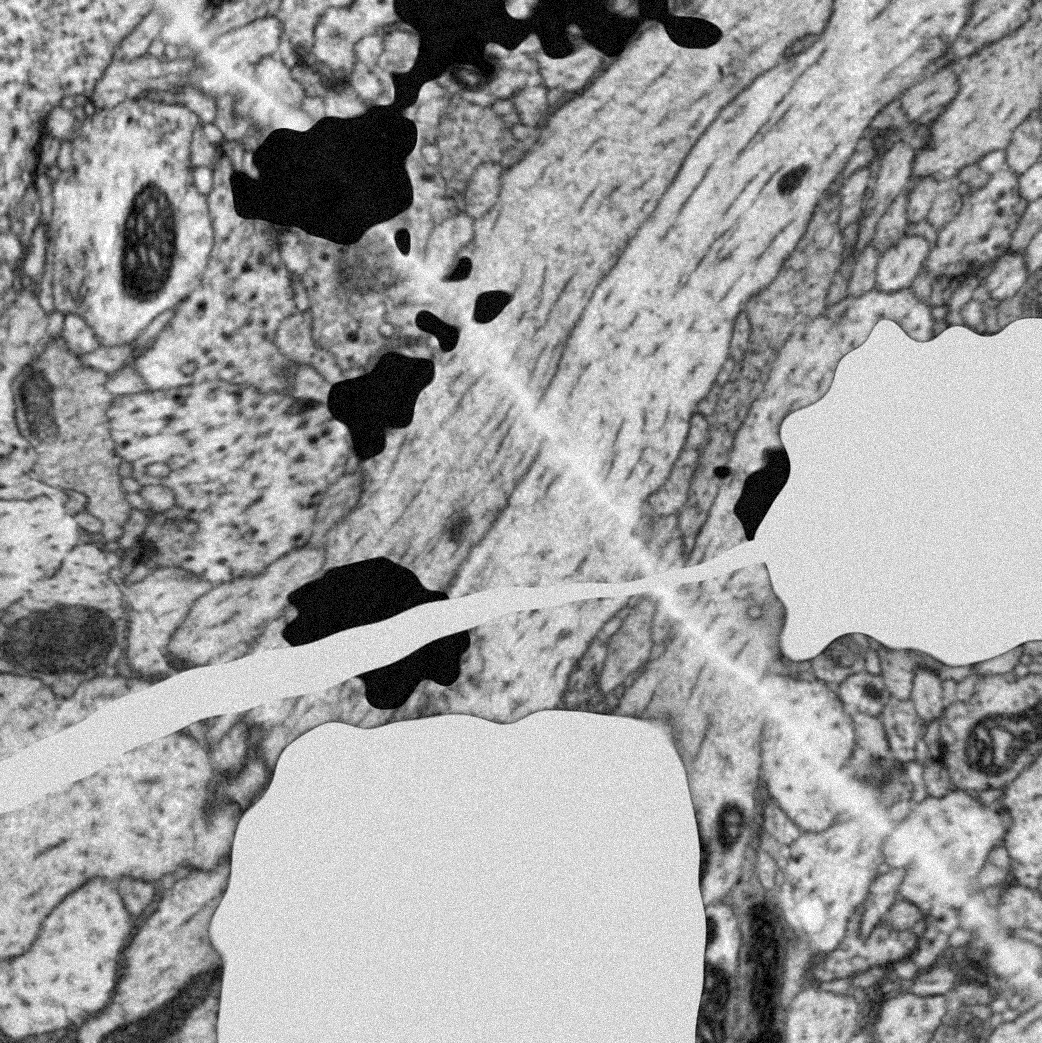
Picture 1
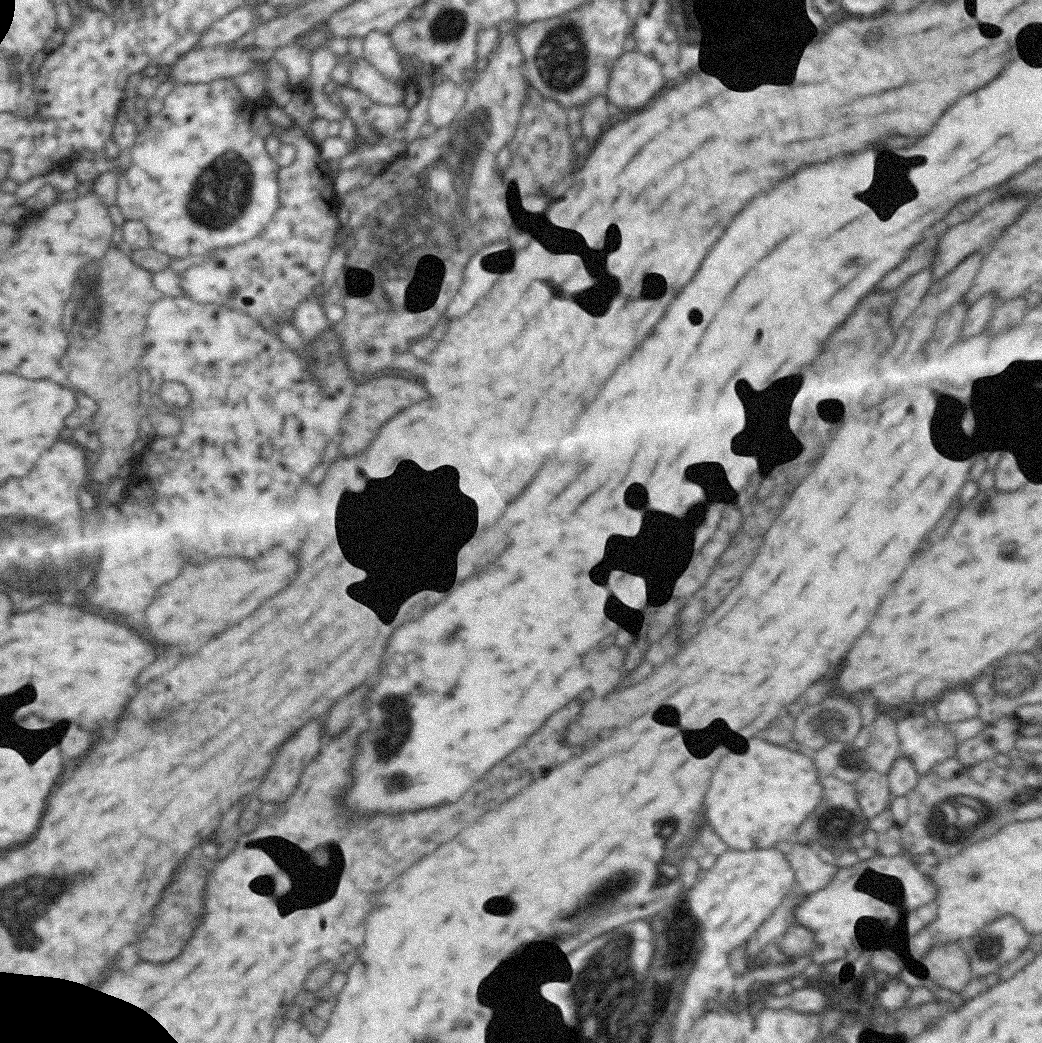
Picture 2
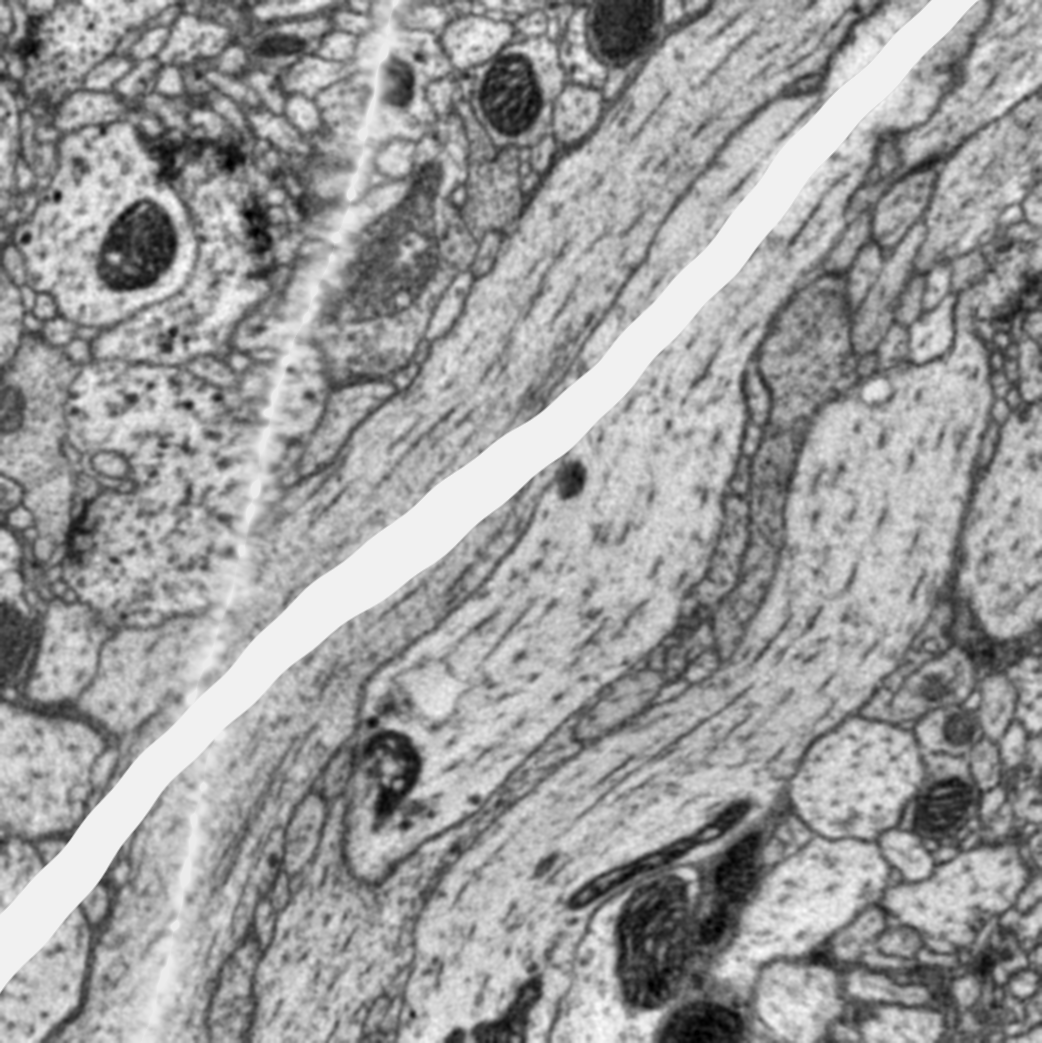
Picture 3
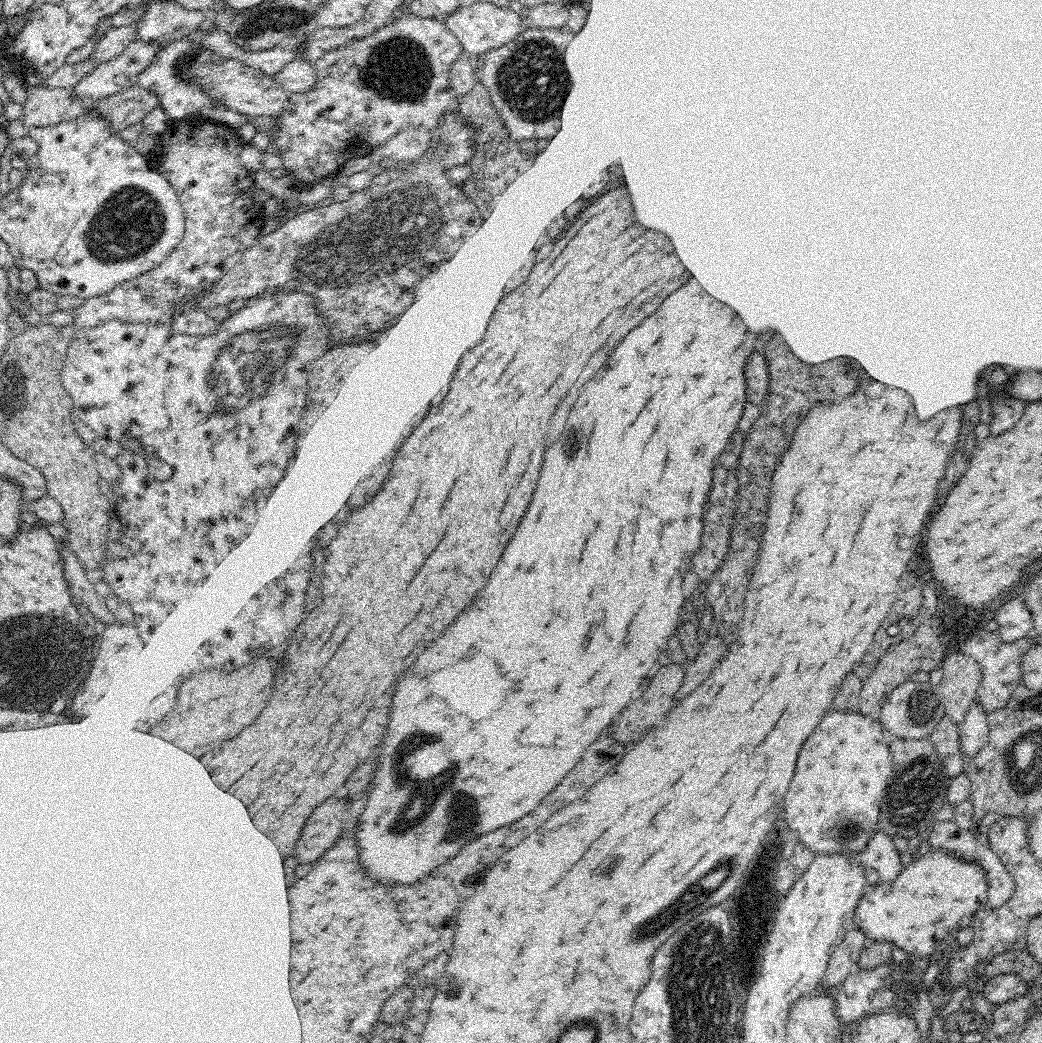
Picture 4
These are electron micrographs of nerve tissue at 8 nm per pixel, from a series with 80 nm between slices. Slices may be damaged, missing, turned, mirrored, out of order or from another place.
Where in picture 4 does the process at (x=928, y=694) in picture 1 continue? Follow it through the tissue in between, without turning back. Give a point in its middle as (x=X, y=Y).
(x=974, y=734)

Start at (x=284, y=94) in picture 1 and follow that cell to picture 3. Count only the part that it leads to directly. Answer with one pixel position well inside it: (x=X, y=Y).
(x=302, y=113)

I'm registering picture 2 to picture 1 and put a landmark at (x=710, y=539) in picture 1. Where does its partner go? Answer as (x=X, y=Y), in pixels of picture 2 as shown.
(x=722, y=624)

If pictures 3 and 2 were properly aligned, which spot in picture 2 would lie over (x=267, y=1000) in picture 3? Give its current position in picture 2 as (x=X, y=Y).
(x=206, y=915)

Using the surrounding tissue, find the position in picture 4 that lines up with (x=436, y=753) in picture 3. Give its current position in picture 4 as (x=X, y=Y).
(x=480, y=747)

